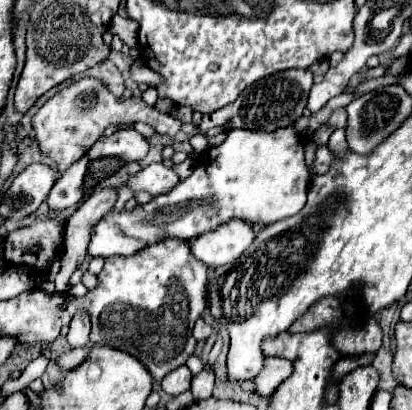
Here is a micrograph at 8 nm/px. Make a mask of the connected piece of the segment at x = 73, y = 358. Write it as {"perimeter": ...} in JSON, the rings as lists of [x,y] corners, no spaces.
{"perimeter":[[[85,346],[83,348],[78,348],[74,350],[70,350],[67,353],[62,354],[57,359],[57,364],[63,369],[63,370],[70,370],[75,368],[75,366],[78,366],[83,362],[83,360],[87,359],[87,356],[89,355],[90,348]]]}

